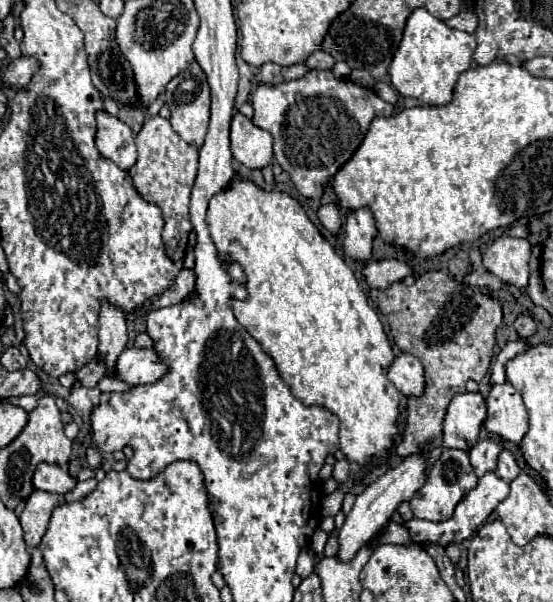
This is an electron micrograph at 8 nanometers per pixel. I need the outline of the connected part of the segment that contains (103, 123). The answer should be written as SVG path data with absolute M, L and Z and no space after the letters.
M99 110L95 116L97 116L95 144L99 154L107 160L113 160L121 170L129 170L137 160L135 136L131 128L105 110Z

